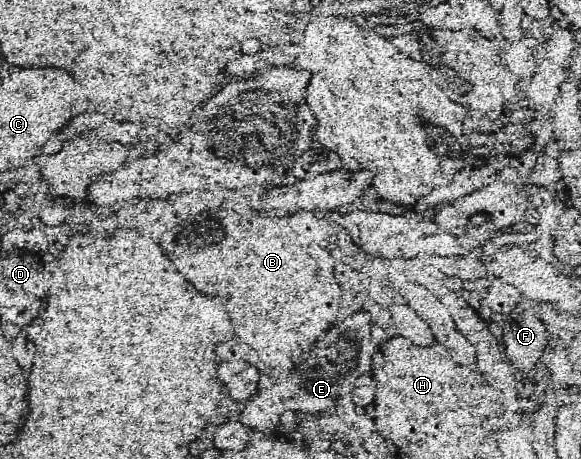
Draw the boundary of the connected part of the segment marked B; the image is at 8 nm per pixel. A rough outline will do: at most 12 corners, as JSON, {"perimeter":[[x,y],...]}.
{"perimeter":[[210,208],[158,236],[286,378],[340,316],[310,210]]}

